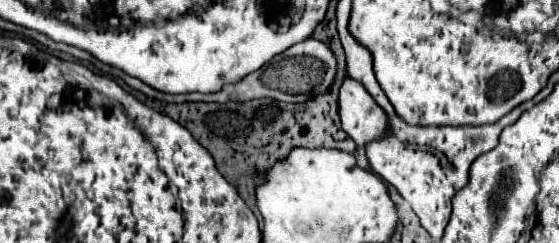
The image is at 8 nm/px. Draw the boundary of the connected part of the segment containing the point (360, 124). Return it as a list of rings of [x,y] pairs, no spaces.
[[[345,78],[339,90],[339,118],[343,130],[359,146],[363,146],[367,138],[379,138],[379,134],[383,134],[383,126],[387,126],[383,110],[379,110],[367,90],[351,78]]]

